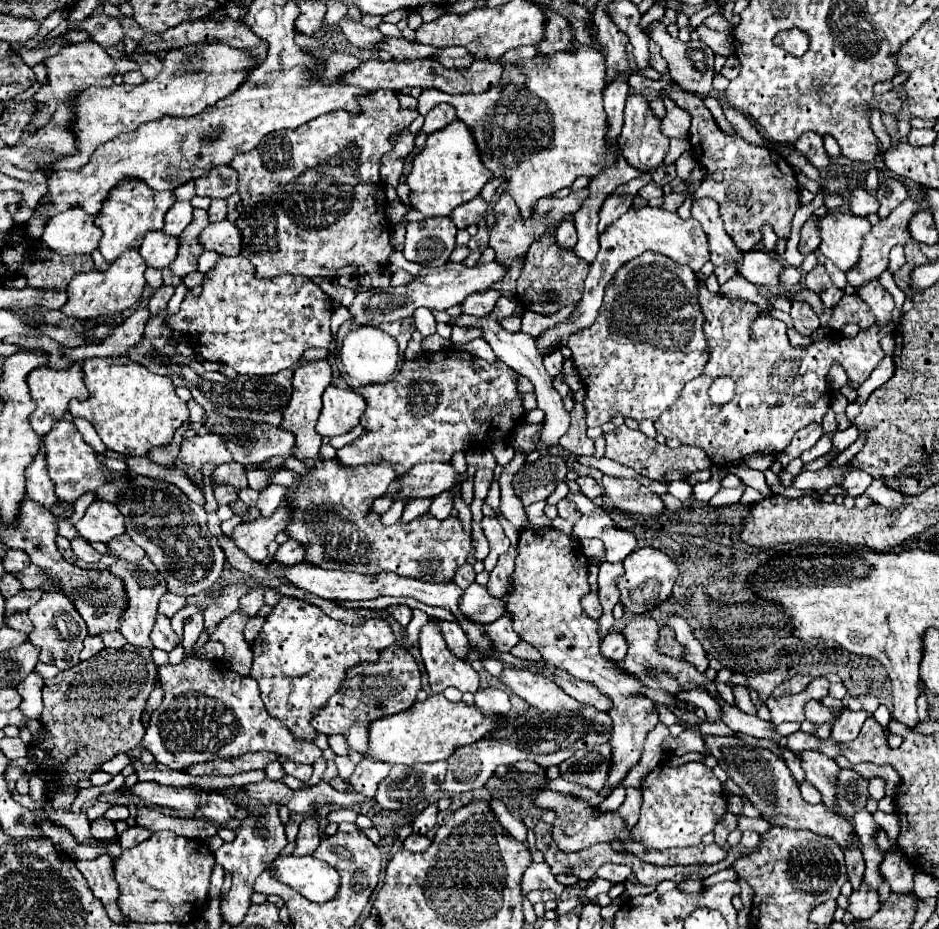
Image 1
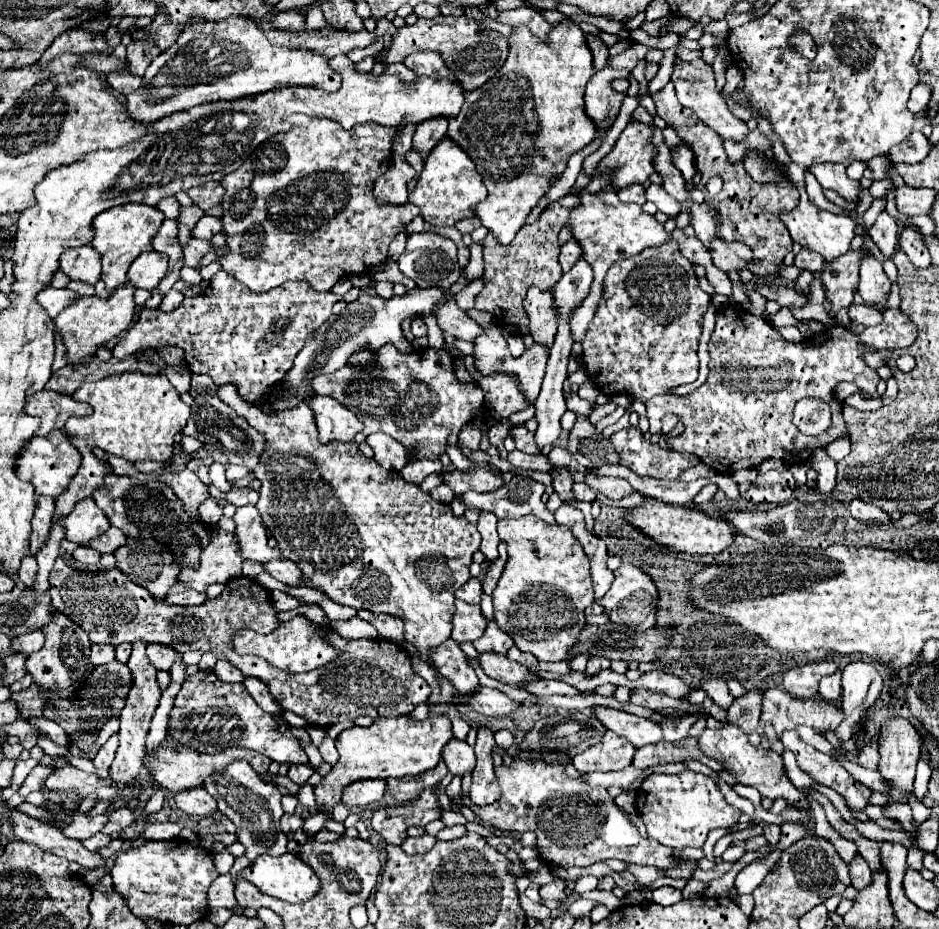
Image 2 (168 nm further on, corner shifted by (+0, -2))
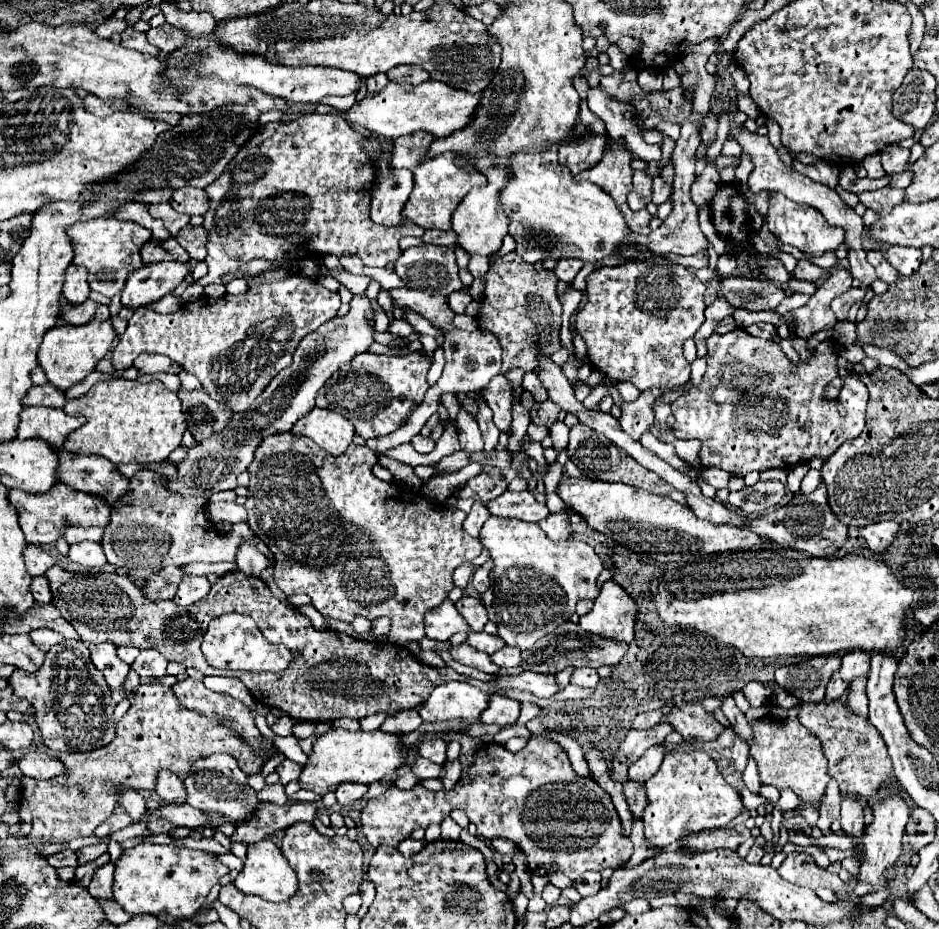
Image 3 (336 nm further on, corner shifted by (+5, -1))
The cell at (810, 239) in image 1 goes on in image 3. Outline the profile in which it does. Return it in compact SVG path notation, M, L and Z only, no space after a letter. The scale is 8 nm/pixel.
M800 259L800 261L798 261L798 267L794 269L794 279L816 283L816 281L822 277L822 273L824 273L824 271L822 271L820 267L812 265L808 259Z

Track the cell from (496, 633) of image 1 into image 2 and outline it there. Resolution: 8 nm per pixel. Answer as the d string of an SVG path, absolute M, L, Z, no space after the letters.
M489 620L485 634L473 642L473 646L479 652L497 652L497 654L507 654L507 650L513 646L511 636L507 636L507 632L503 632L495 620Z

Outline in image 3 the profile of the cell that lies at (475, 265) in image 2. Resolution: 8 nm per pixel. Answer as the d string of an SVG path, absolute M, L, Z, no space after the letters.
M460 289L458 293L452 293L450 297L448 297L448 305L450 305L450 309L456 313L456 315L460 315L460 313L464 313L464 309L466 309L466 305L472 301L472 297L464 291L464 289Z

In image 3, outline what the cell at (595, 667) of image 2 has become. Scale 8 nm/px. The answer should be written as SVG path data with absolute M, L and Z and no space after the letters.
M582 667L582 669L574 669L572 677L570 677L570 683L574 685L580 685L580 687L596 687L600 681L596 669L590 669L590 667Z

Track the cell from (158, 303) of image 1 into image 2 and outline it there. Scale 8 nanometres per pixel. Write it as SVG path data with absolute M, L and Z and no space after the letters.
M173 218L173 220L165 220L153 238L153 248L169 256L169 270L167 270L167 276L157 286L159 292L169 292L173 284L179 280L179 270L183 268L183 262L181 262L183 250L177 242L177 232L179 232L179 222Z

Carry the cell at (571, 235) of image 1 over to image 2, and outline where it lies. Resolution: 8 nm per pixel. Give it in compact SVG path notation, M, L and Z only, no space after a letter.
M571 238L569 242L565 242L563 246L561 246L561 256L559 256L559 262L561 262L561 268L563 268L563 272L567 272L573 264L575 264L575 260L581 256L581 246L579 246L579 242L575 240L575 238Z

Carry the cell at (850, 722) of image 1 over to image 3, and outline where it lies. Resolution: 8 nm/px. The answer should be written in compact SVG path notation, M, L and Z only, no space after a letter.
M850 651L842 657L840 675L844 681L852 681L858 675L864 675L870 669L870 653L868 651Z

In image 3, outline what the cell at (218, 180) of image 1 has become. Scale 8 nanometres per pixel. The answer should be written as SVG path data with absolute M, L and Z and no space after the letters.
M178 189L178 193L172 195L170 205L172 205L178 213L204 215L210 203L206 201L204 189Z

